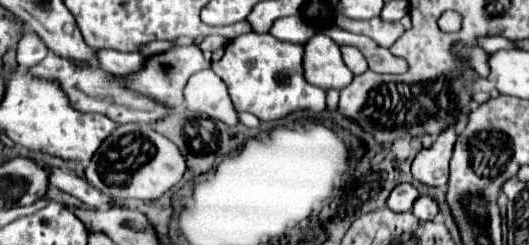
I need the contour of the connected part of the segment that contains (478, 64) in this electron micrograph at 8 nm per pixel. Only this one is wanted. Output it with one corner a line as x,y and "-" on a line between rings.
470,48
468,56
470,56
472,68
474,68
478,74
482,74
482,78
486,78
488,72
490,72
490,66
486,66
486,58
490,58
490,54
484,52
482,48
480,48
480,50
472,50
472,48

